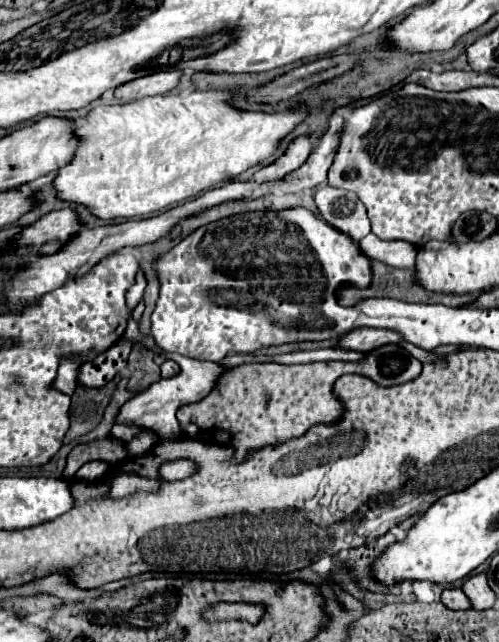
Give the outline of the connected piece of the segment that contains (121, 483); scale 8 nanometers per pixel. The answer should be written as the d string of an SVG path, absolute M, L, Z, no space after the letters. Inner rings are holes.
M117 474L115 478L111 478L111 496L113 498L123 498L139 490L157 490L157 488L159 488L159 482L139 478L137 474Z

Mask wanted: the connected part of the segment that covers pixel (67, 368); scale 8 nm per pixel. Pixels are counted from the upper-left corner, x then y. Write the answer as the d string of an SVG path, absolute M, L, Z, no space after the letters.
M66 356L61 359L57 372L57 380L55 380L55 388L61 390L63 394L71 396L77 388L79 376L77 370L81 368L83 362L79 362L75 356Z

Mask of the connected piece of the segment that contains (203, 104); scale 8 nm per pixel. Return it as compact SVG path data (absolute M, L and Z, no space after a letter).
M191 92L177 96L151 96L131 104L93 108L85 122L75 128L79 146L75 148L71 162L63 166L53 180L55 196L63 202L75 202L89 208L91 214L101 220L151 214L193 198L203 190L235 178L261 160L271 158L279 140L307 114L307 108L293 108L285 114L239 112L227 106L225 98L225 92Z

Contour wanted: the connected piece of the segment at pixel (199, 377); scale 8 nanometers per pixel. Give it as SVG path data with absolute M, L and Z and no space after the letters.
M130 319L126 328L124 338L133 343L139 343L149 348L154 353L162 353L167 359L175 360L179 366L181 366L181 372L173 378L167 378L167 380L159 380L155 384L151 384L145 392L141 392L139 396L127 400L117 418L115 418L115 424L125 424L125 426L139 426L143 430L149 430L149 432L155 432L161 440L167 438L179 438L179 420L175 418L175 412L179 406L183 404L191 404L191 402L199 402L205 394L211 392L211 388L215 386L217 378L225 372L219 364L215 362L201 362L201 360L193 360L193 358L187 358L187 356L179 356L177 353L170 353L161 350L154 341L152 336L145 336L141 334L139 330L139 323Z

